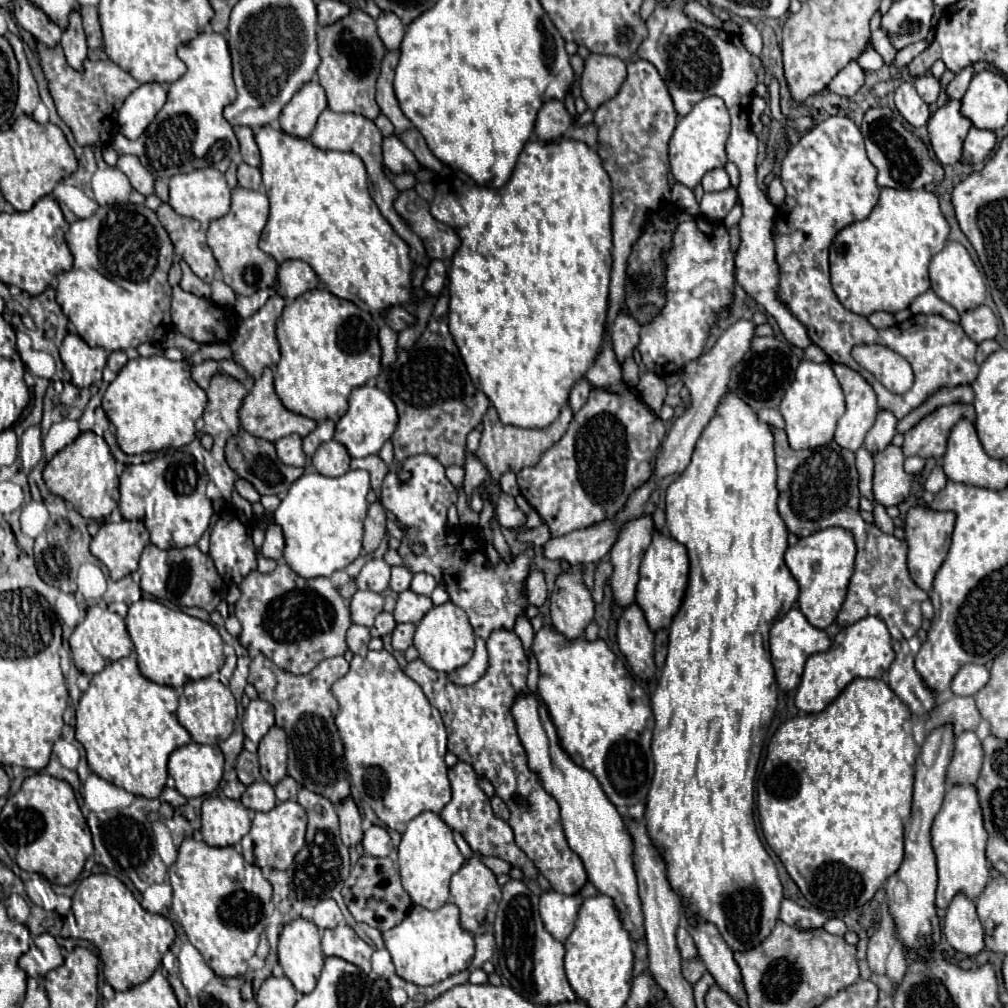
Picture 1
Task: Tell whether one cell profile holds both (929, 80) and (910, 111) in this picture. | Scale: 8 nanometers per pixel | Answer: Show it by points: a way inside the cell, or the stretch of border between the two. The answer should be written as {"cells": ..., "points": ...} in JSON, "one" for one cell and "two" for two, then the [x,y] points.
{"cells":"two","points":[[913,79],[917,93],[921,96],[921,99],[923,99],[923,101],[925,101],[925,103],[927,103],[927,105],[929,106]]}

